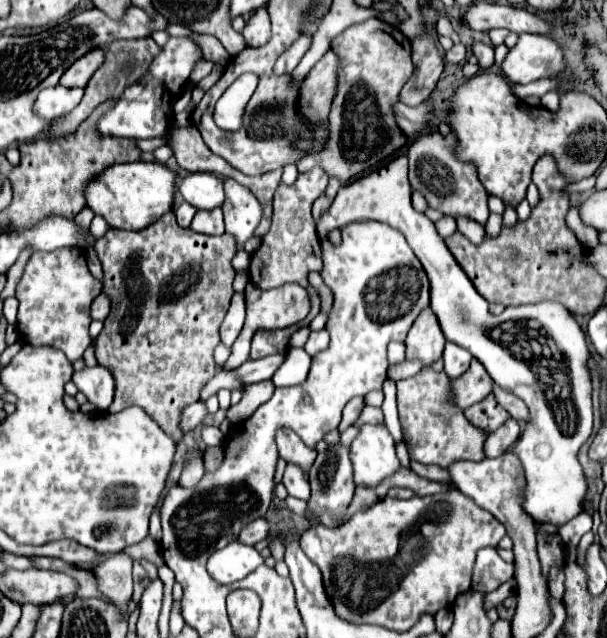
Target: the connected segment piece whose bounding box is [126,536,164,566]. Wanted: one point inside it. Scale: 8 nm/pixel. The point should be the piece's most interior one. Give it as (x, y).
(147, 550)

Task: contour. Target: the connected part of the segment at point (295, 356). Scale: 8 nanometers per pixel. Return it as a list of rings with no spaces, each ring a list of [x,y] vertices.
[[[290,348],[286,362],[274,372],[272,382],[276,386],[300,386],[310,370],[310,358],[302,348]]]

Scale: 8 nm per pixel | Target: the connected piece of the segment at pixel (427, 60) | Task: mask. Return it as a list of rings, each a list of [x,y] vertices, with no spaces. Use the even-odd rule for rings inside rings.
[[[426,32],[420,40],[412,42],[412,62],[414,72],[400,90],[400,102],[408,106],[418,106],[436,88],[436,82],[444,70],[442,52],[438,50],[436,42],[428,38]]]

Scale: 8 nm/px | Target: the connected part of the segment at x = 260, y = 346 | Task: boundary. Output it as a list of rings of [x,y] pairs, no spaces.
[[[292,326],[284,328],[284,330],[260,330],[258,334],[254,334],[252,338],[252,354],[250,358],[262,358],[268,354],[276,354],[276,352],[286,352],[288,350],[288,338],[292,334]]]

